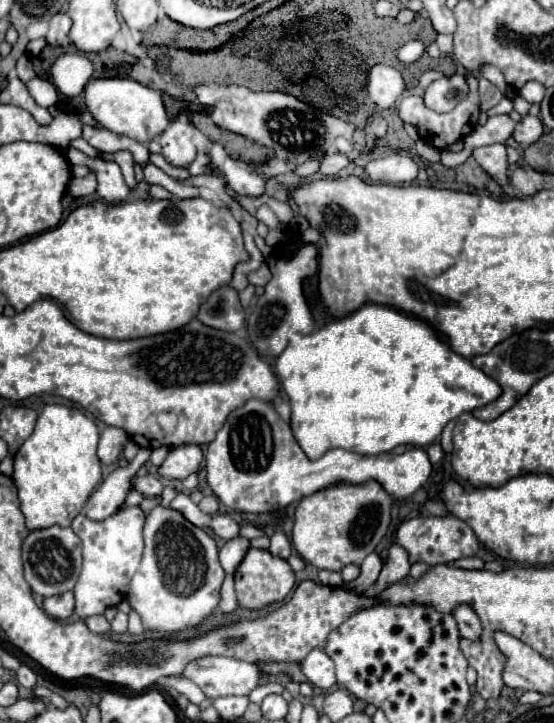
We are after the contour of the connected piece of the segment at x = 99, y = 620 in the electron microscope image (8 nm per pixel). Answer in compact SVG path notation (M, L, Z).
M89 616L83 620L87 624L87 628L95 634L107 634L109 632L109 622L105 620L105 616Z

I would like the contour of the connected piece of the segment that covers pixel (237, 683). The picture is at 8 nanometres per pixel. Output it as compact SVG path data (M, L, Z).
M207 656L187 666L185 678L193 680L211 700L219 696L243 696L259 686L261 666L225 656Z

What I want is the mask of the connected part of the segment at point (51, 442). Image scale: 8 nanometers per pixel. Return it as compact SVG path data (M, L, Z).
M47 404L39 412L33 434L21 444L13 458L13 482L29 530L41 530L53 524L71 526L73 518L101 482L97 442L99 428L81 410L63 404Z

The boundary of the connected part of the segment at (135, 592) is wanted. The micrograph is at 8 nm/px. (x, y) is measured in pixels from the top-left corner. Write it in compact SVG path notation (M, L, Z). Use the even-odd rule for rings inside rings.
M155 506L147 514L145 522L145 550L139 572L131 580L131 588L127 592L129 606L141 616L143 626L147 630L163 630L163 632L177 632L203 622L219 604L219 588L223 584L225 572L217 558L217 544L215 540L201 528L187 522L177 510Z

